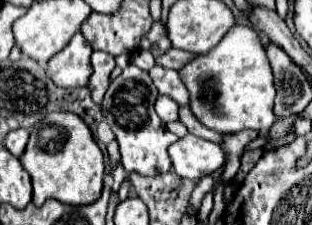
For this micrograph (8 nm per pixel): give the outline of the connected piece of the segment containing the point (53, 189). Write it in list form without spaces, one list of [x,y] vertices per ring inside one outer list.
[[[49,113],[37,125],[33,127],[29,135],[29,143],[25,153],[21,155],[21,165],[25,171],[31,175],[33,181],[33,205],[41,207],[47,199],[57,199],[67,205],[89,205],[101,197],[103,189],[103,173],[105,173],[105,163],[103,163],[103,153],[97,147],[89,127],[75,115],[75,113]]]

